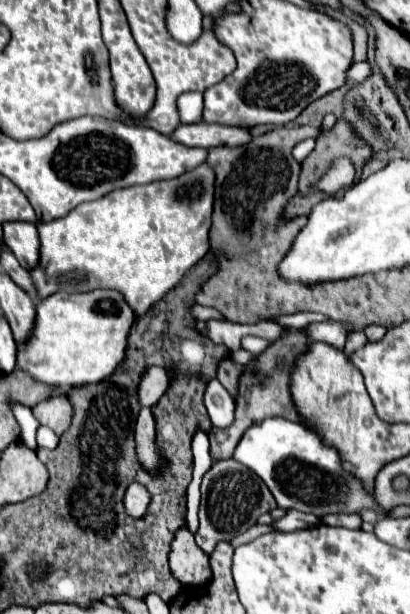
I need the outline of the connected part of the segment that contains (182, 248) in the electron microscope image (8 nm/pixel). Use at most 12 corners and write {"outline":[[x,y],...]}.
{"outline":[[214,171],[116,189],[38,225],[38,295],[134,313],[210,251]]}

